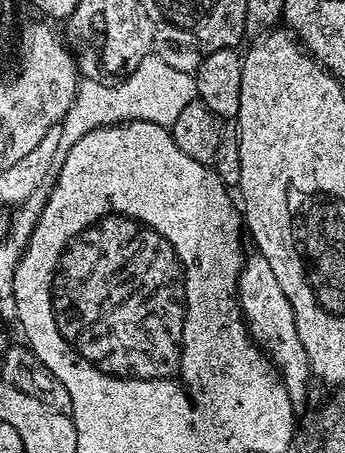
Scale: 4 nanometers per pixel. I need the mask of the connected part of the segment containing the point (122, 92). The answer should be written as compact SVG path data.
M164 60L158 61L156 68L148 67L141 66L137 68L133 75L123 77L119 82L104 82L108 84L99 84L96 80L81 79L76 89L76 102L68 115L64 117L62 127L59 129L59 132L61 132L58 132L58 150L60 154L69 152L83 136L99 128L119 126L134 120L170 126L178 118L178 114L182 114L182 110L186 110L186 106L190 106L190 102L197 99L196 78L191 71L179 72L174 65L167 64Z

